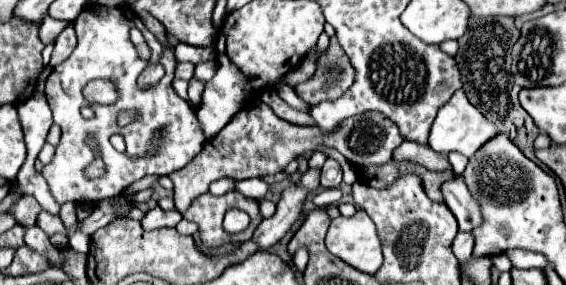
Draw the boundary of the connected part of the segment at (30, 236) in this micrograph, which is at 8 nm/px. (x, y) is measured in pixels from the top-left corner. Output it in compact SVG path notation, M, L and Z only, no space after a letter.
M34 224L34 226L22 226L22 228L26 230L24 240L26 240L26 244L28 244L30 248L34 248L34 250L40 252L40 254L44 254L52 264L62 264L62 254L58 252L58 248L54 248L54 246L50 244L48 234L46 234L38 224Z

